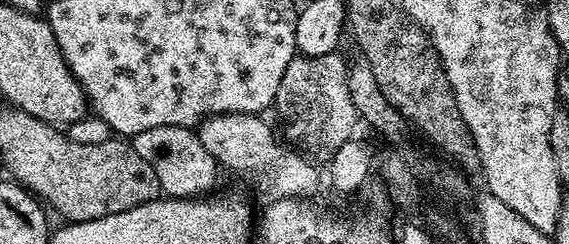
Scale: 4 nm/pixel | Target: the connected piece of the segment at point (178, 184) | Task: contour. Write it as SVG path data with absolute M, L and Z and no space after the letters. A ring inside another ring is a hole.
M162 125L134 135L130 142L135 152L149 162L157 174L161 192L169 198L197 198L211 194L222 174L216 158L202 144L199 132L191 127Z

